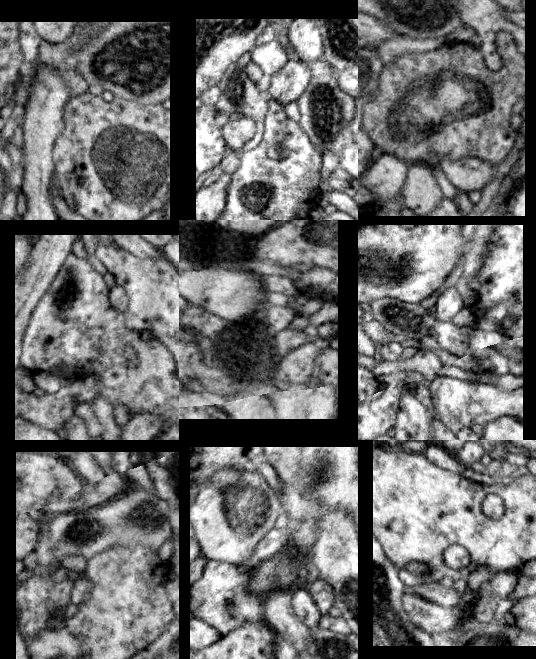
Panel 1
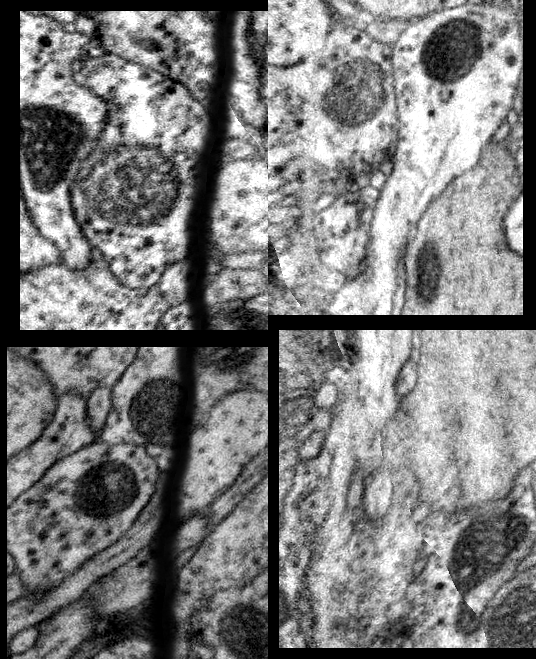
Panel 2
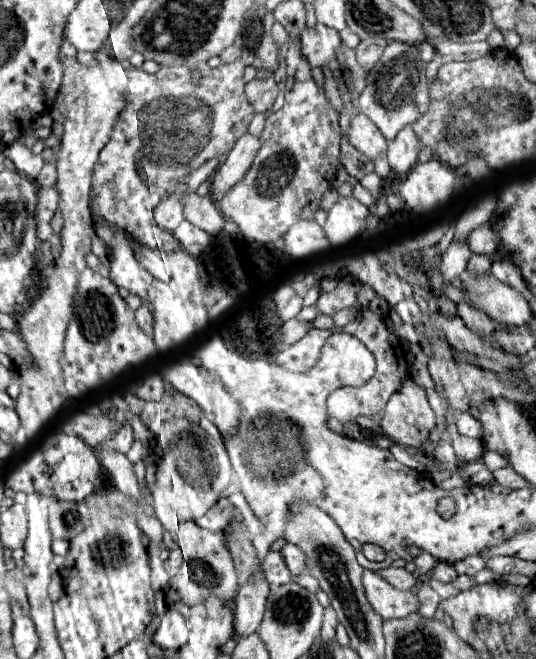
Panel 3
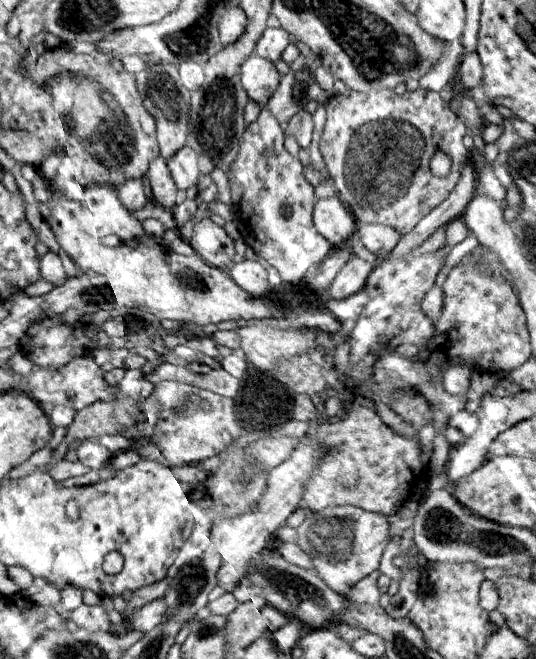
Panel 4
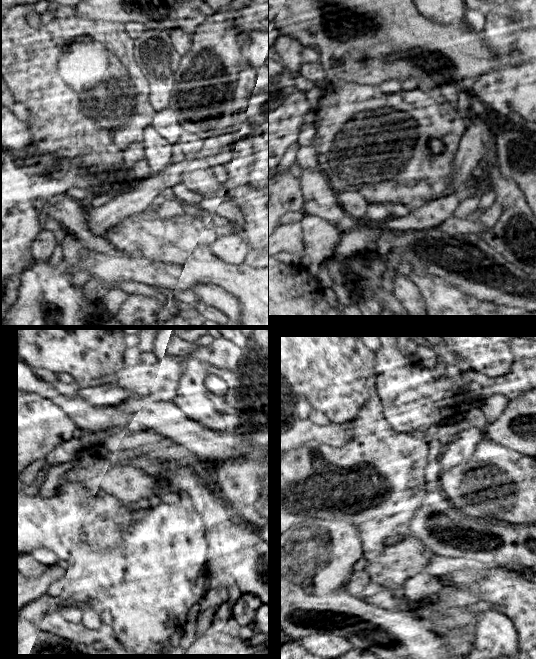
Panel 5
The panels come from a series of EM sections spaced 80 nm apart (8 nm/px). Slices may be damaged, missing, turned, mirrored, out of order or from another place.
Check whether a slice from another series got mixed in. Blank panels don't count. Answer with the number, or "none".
2

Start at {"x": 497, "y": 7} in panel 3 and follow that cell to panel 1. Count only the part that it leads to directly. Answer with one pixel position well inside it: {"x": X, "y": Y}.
{"x": 482, "y": 13}

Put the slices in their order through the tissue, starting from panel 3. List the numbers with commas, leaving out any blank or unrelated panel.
3, 1, 4, 5

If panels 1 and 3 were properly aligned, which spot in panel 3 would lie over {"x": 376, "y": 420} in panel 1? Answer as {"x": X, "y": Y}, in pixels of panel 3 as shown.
{"x": 362, "y": 401}

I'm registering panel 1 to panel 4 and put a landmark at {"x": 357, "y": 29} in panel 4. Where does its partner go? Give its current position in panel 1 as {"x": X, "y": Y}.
{"x": 153, "y": 49}

